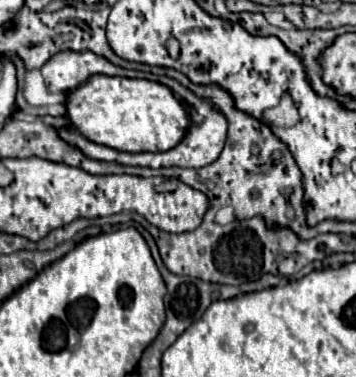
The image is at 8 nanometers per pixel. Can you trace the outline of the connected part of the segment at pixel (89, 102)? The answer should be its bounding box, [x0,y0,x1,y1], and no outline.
[65,75,189,151]

